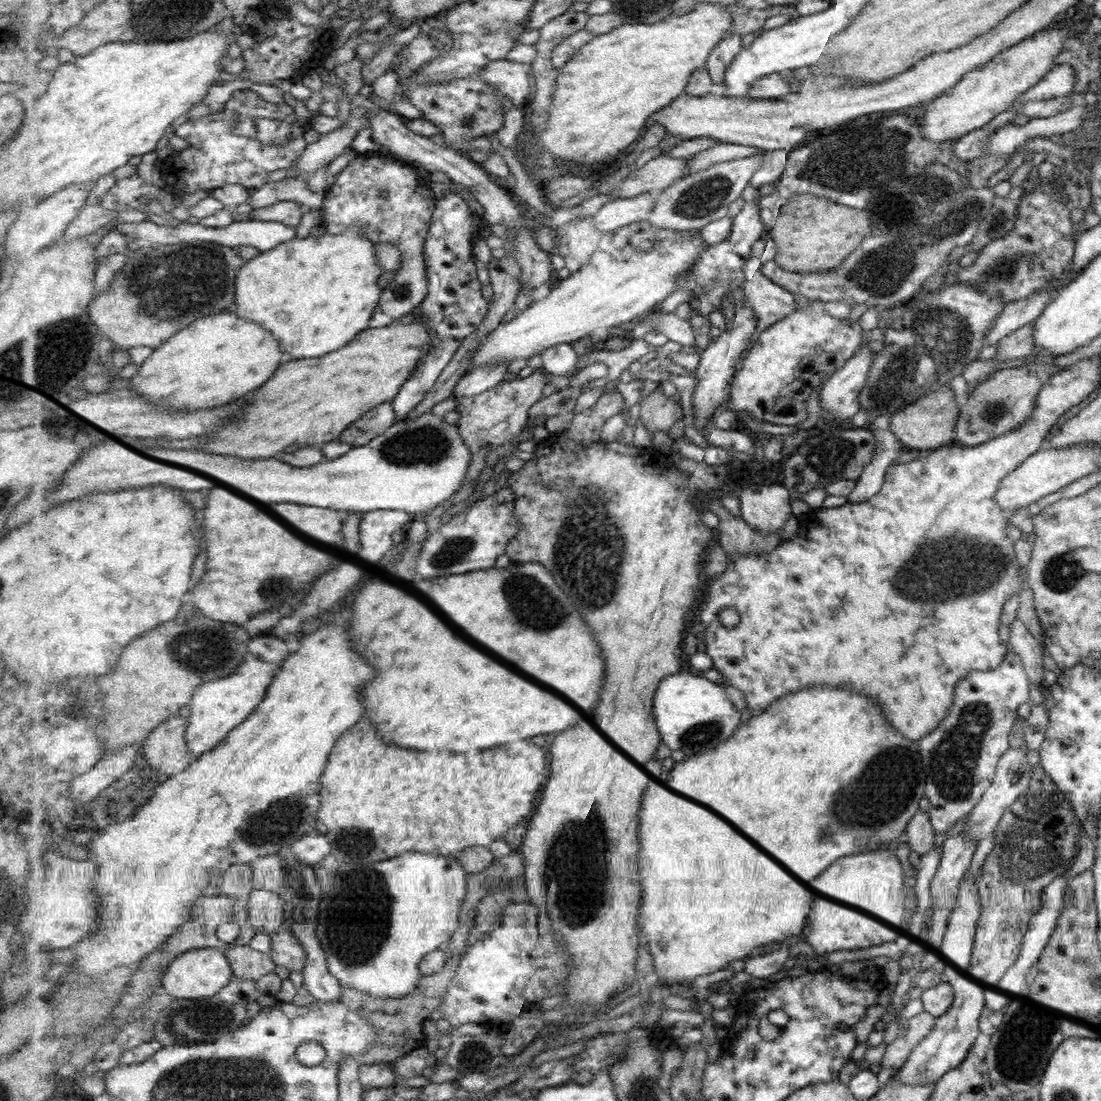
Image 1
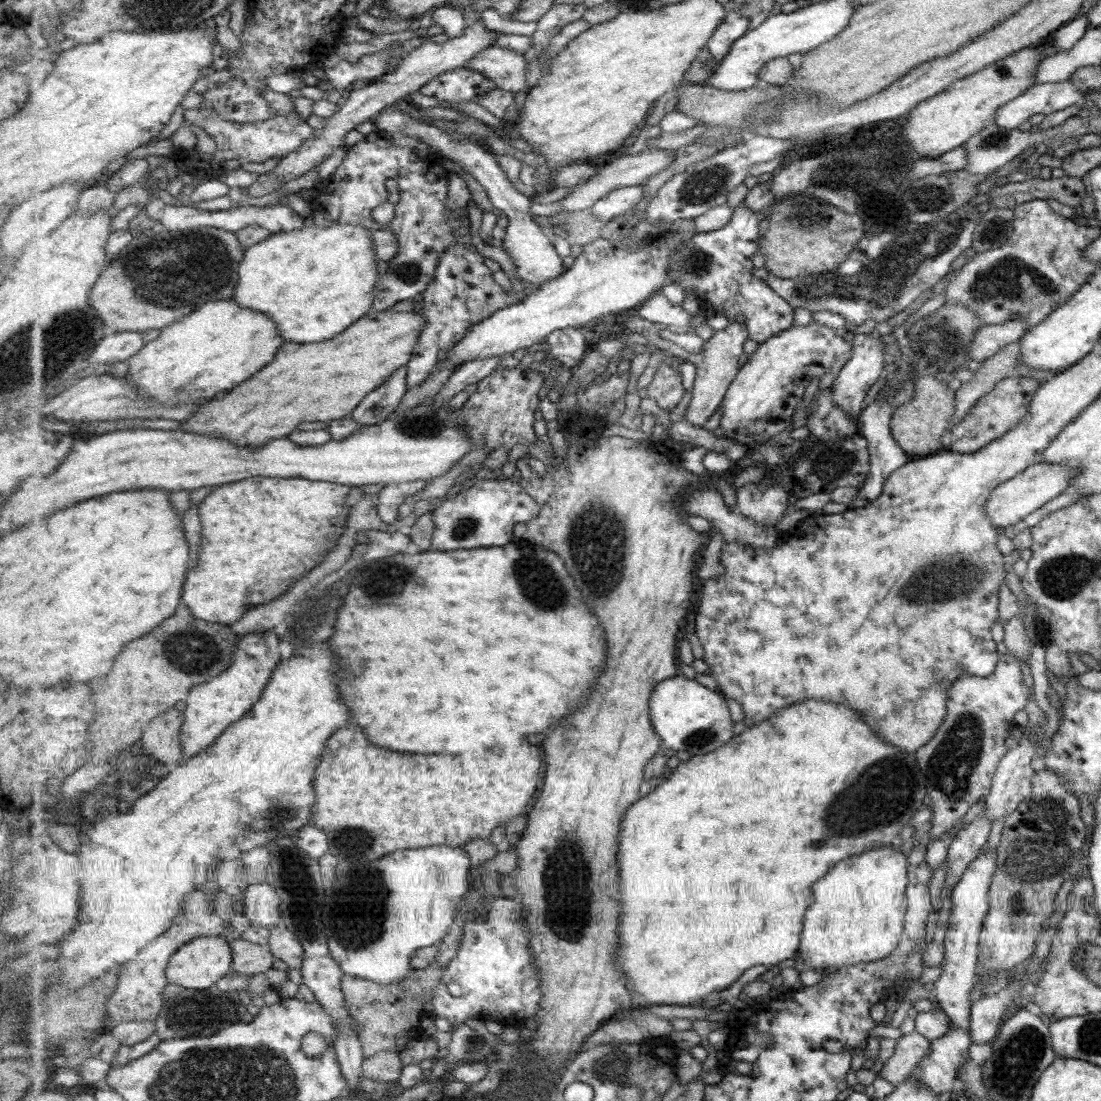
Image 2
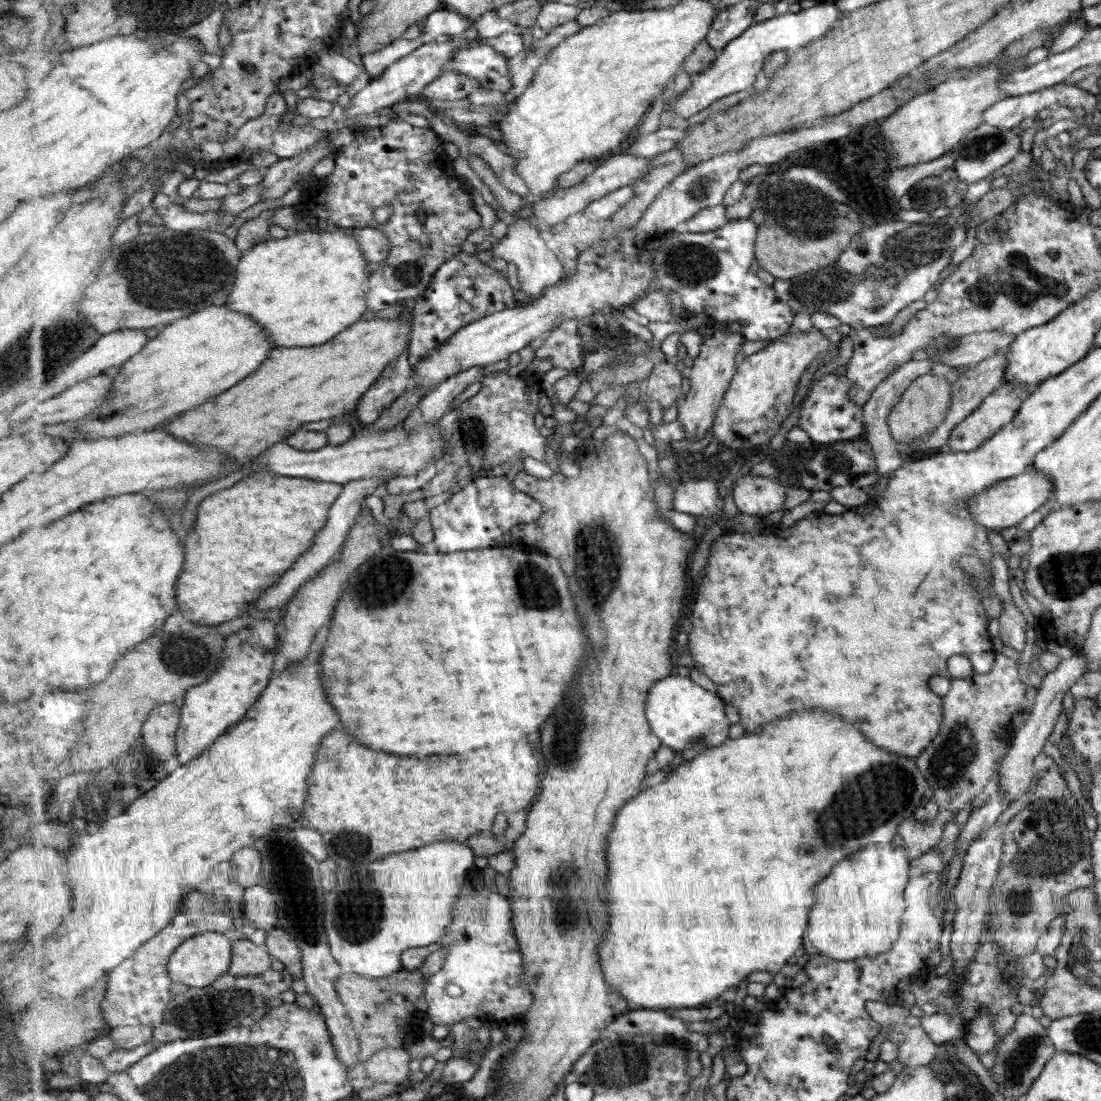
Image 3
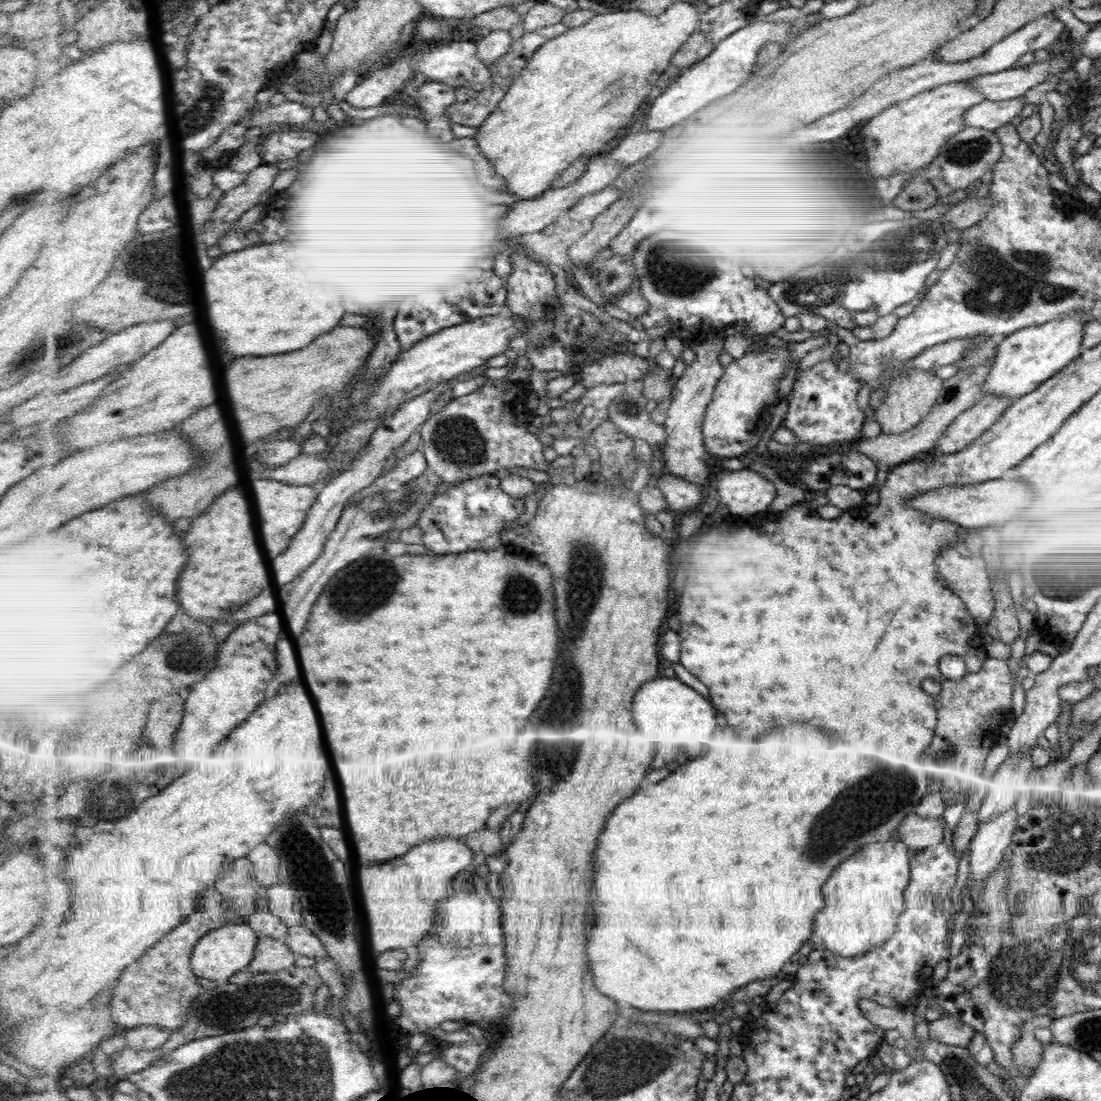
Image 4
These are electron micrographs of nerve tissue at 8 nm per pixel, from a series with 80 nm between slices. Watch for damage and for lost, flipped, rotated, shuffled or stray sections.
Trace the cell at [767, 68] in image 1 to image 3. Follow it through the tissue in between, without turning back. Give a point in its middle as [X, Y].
[736, 71]

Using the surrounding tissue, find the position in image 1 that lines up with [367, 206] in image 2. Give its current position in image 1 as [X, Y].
[360, 222]

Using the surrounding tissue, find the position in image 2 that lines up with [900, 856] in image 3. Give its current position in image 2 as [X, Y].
[900, 856]

